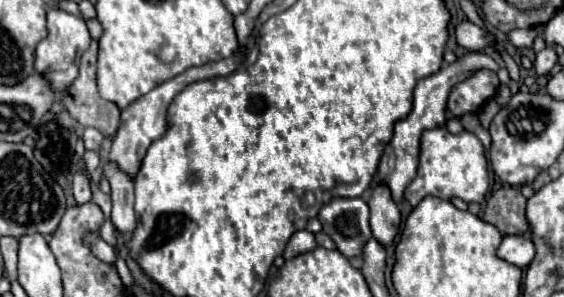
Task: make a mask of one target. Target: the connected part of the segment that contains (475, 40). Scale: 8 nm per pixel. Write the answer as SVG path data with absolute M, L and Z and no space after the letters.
M461 21L455 25L455 37L461 47L467 51L483 51L487 45L491 45L491 35L487 35L481 27L477 27L471 21Z

